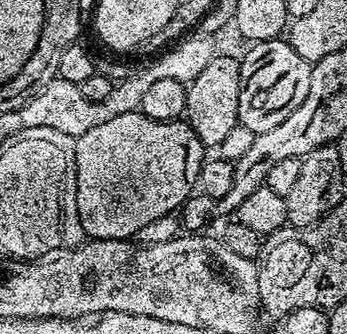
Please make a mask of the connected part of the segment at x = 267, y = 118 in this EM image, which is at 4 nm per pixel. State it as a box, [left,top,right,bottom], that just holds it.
[239,37,312,135]

